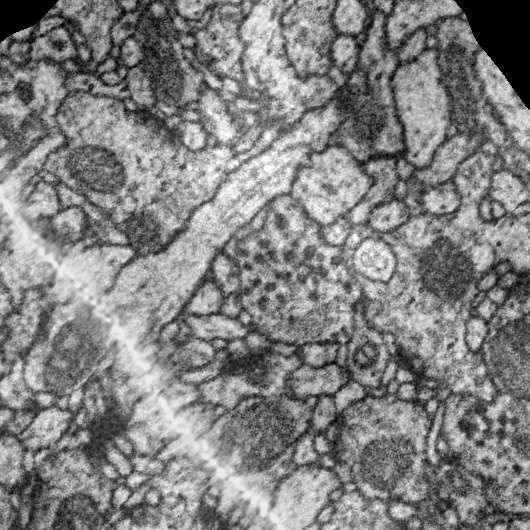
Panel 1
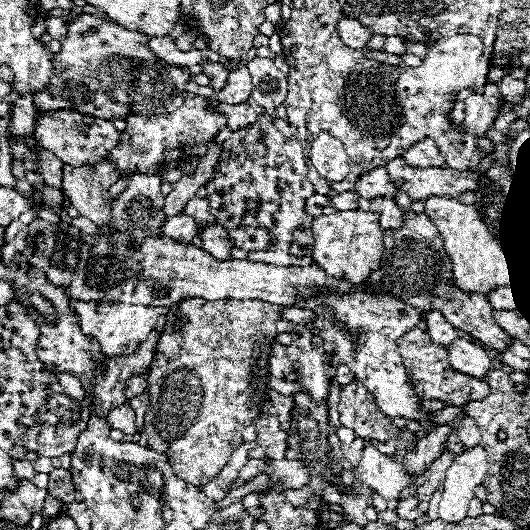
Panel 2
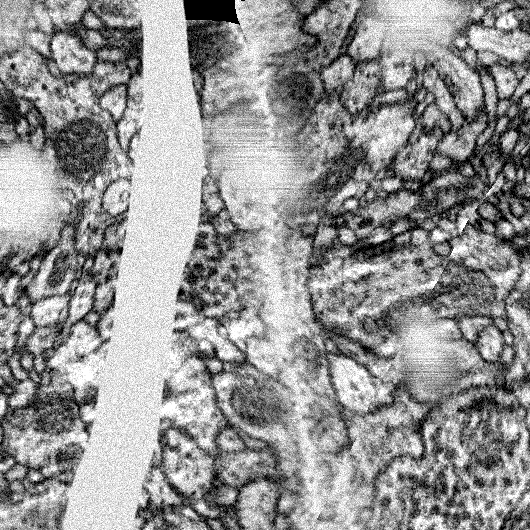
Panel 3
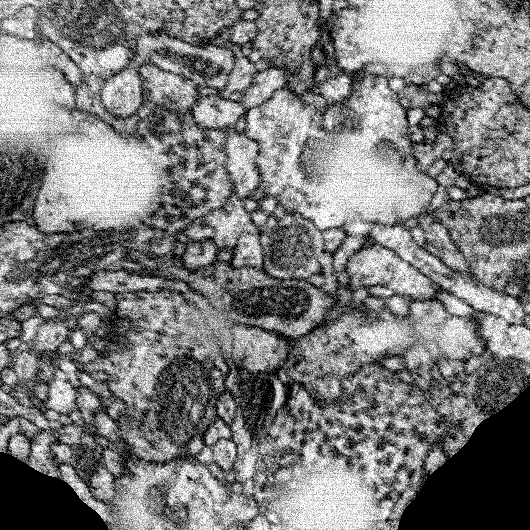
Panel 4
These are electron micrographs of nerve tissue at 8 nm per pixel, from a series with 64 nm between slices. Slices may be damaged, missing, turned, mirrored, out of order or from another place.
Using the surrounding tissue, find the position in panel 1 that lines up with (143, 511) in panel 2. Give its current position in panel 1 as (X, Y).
(1, 111)

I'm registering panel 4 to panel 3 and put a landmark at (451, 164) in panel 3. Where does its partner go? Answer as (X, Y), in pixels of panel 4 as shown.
(7, 362)

